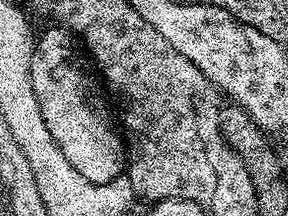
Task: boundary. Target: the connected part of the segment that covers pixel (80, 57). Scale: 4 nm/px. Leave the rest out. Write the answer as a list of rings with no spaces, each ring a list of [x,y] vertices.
[[[63,27],[55,28],[46,30],[41,37],[39,34],[32,50],[30,63],[30,79],[34,83],[34,95],[38,95],[38,107],[42,107],[42,119],[46,119],[46,127],[50,131],[50,136],[54,138],[54,143],[58,143],[58,151],[66,155],[70,167],[74,167],[78,175],[90,179],[90,183],[110,183],[125,172],[125,138],[114,120],[113,110],[112,113],[108,110],[109,98],[106,96],[105,86],[94,72],[89,58],[82,52],[77,38]]]

